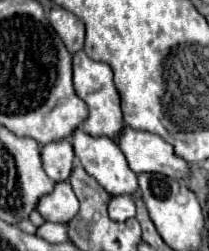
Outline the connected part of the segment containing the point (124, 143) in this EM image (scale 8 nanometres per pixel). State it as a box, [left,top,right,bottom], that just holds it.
[117,127,191,179]

